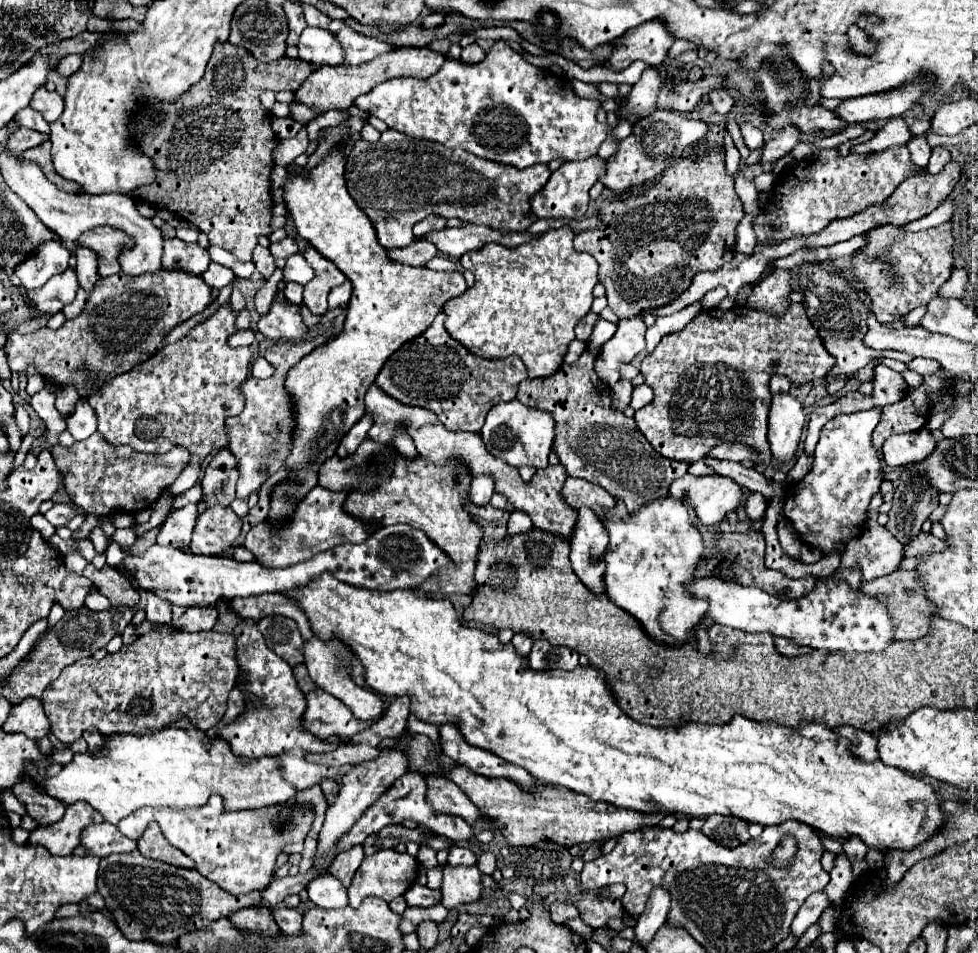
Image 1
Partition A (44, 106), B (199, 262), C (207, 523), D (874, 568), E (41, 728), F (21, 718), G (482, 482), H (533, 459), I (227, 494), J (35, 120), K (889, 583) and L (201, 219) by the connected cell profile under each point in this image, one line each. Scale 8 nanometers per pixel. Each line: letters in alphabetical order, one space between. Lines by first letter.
A
B
C
D
E F
G
H
I
J
K
L

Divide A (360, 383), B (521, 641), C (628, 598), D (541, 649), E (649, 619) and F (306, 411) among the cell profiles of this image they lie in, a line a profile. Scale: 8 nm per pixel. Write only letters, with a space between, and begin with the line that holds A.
A F
B
C E
D

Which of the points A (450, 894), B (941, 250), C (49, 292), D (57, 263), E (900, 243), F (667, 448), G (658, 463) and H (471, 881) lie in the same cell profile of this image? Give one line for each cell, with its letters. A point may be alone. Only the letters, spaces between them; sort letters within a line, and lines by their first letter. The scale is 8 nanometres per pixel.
A H
B E
C
D
F
G

